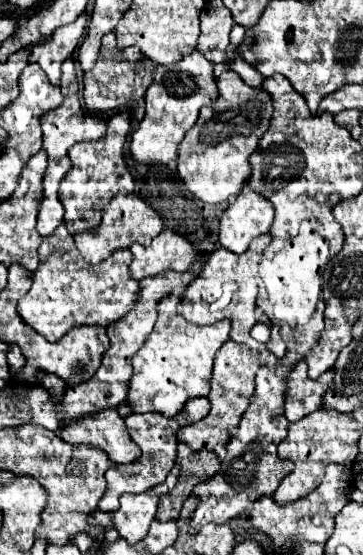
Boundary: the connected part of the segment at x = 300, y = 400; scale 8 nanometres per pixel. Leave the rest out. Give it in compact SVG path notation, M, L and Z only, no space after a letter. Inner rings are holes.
M303 363L295 365L287 381L285 417L291 423L295 423L305 415L309 415L311 411L317 411L323 405L325 391L331 389L333 377L335 377L335 369L329 369L319 379L307 379L307 375L303 373Z

